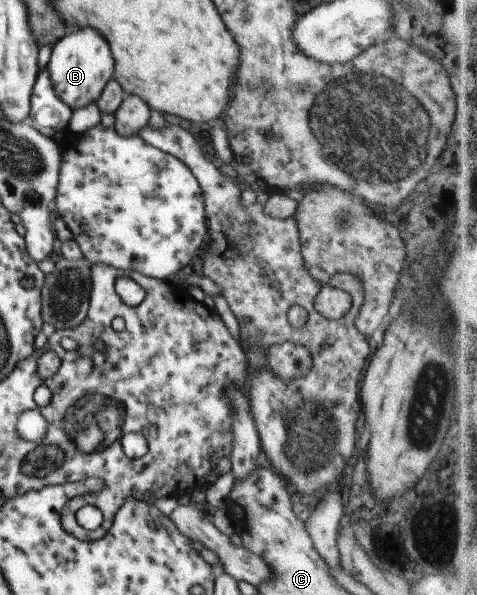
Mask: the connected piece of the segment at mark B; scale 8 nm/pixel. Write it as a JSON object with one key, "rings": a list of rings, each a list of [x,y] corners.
{"rings":[[[74,28],[51,48],[47,71],[58,98],[73,111],[97,102],[106,83],[113,78],[115,60],[106,39],[96,29]]]}

